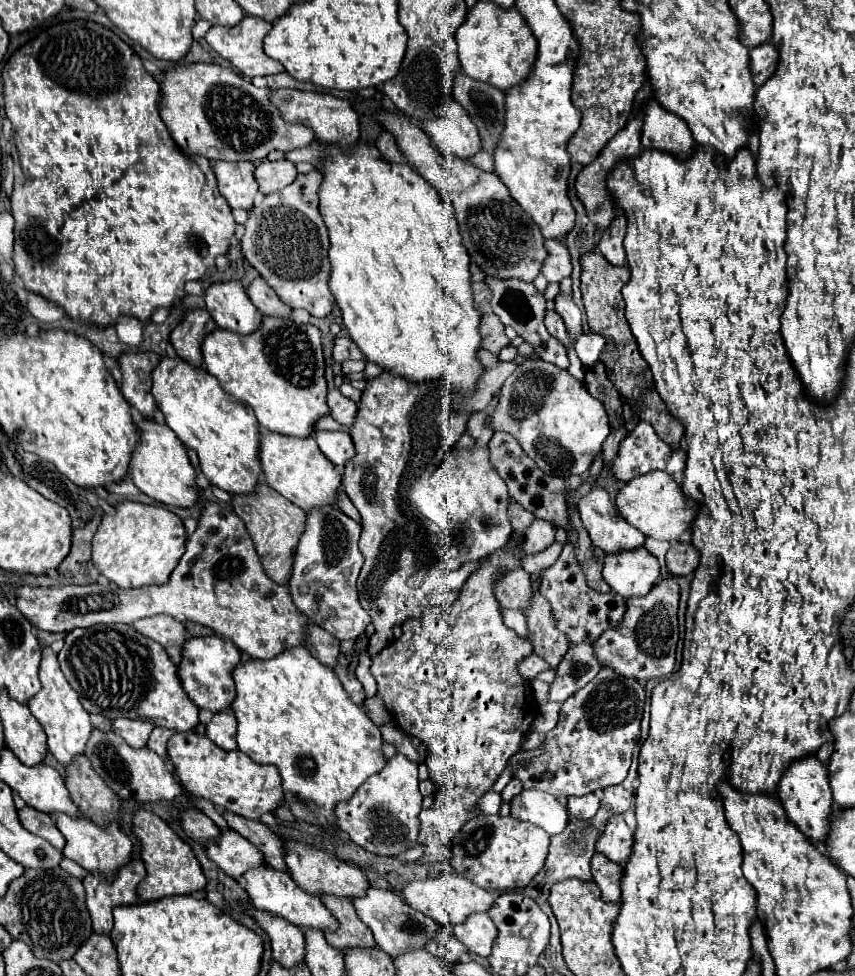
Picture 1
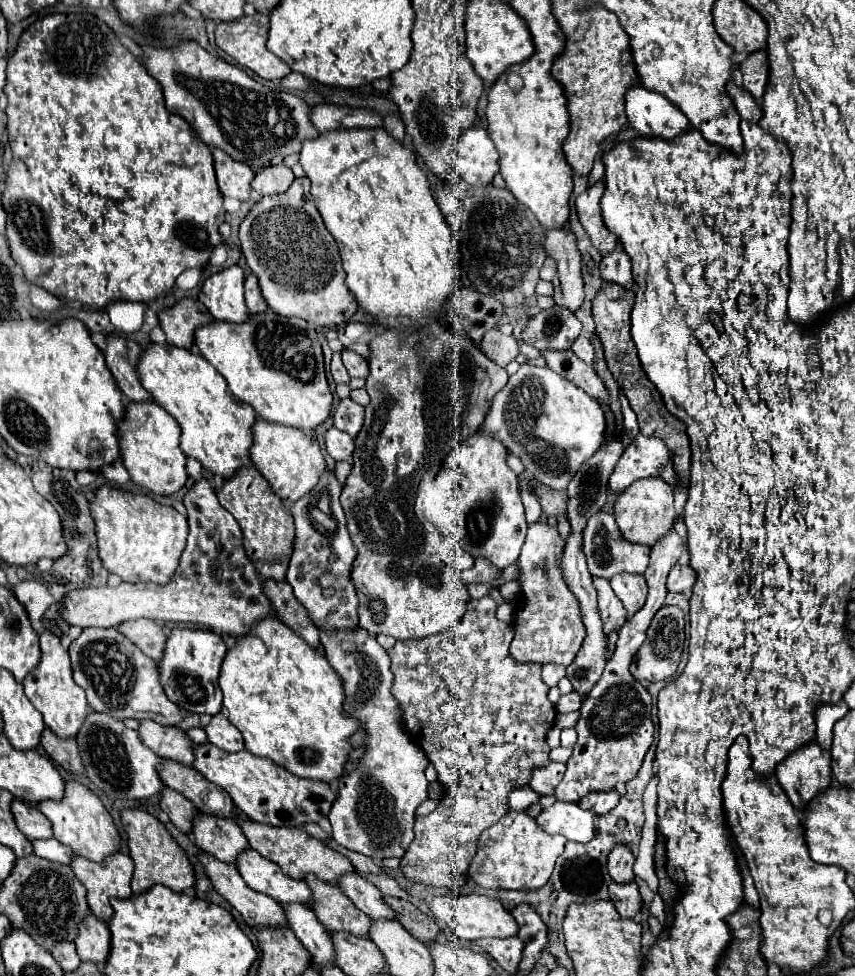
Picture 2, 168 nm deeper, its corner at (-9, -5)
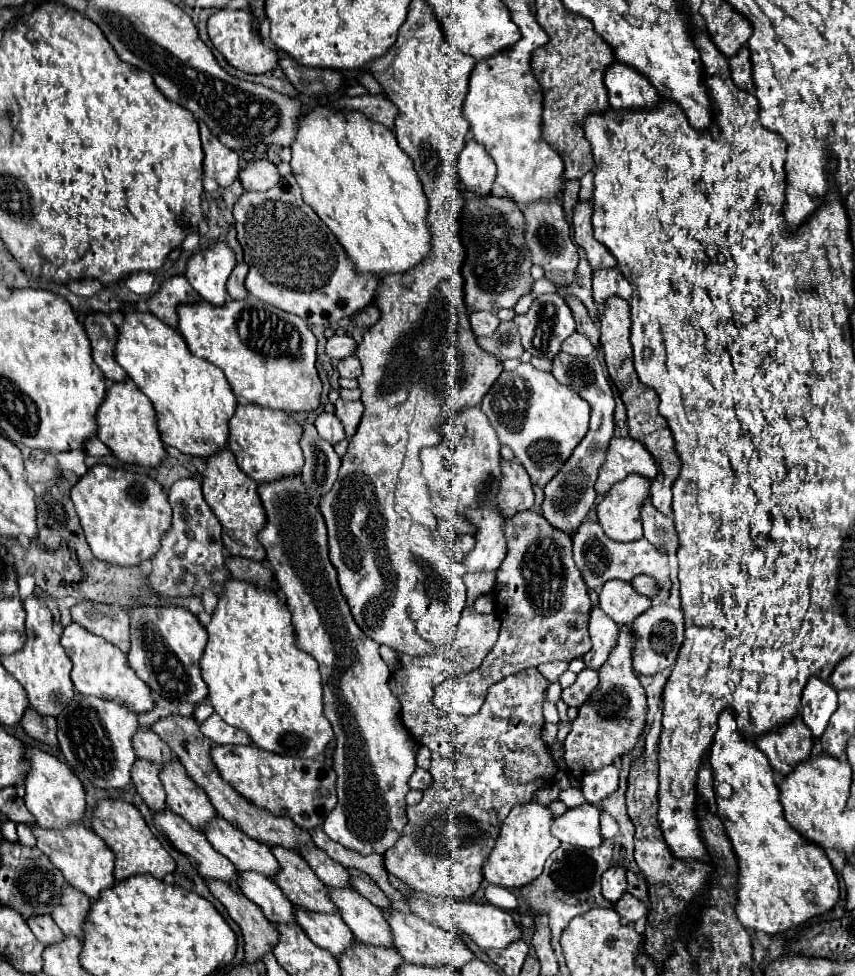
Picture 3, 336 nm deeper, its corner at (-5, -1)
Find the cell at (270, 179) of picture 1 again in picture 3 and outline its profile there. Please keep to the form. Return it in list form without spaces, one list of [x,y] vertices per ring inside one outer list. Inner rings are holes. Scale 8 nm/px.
[[[267,159],[249,161],[245,169],[239,173],[239,181],[243,183],[245,191],[267,191],[277,185],[281,179],[277,167]]]

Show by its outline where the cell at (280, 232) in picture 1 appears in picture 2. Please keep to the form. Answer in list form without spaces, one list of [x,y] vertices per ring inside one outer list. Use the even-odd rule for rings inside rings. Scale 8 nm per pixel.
[[[307,177],[295,179],[285,193],[255,203],[239,227],[239,239],[247,265],[257,275],[261,293],[275,313],[299,317],[317,327],[335,327],[347,323],[357,311],[357,301],[345,287],[337,243],[317,211]]]

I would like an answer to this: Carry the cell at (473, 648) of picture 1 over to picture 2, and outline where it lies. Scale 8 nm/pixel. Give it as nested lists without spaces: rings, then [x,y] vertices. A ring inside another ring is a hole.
[[[471,601],[467,605],[467,611],[465,611],[463,619],[459,621],[459,625],[455,629],[443,631],[443,633],[437,633],[437,635],[425,637],[425,639],[397,641],[395,647],[389,649],[391,673],[395,677],[391,693],[397,699],[397,703],[401,705],[401,709],[403,709],[405,729],[407,729],[407,733],[411,737],[417,737],[417,743],[423,747],[427,759],[433,763],[433,767],[439,773],[439,783],[445,787],[445,799],[439,803],[439,807],[433,813],[429,813],[427,817],[417,817],[415,819],[415,841],[409,845],[407,853],[401,859],[401,871],[405,873],[407,879],[417,881],[417,883],[425,883],[425,885],[433,885],[433,887],[451,887],[451,889],[459,889],[461,885],[465,885],[465,881],[467,881],[467,867],[469,867],[471,855],[475,855],[477,839],[479,839],[483,829],[495,825],[507,813],[507,793],[509,793],[509,789],[529,783],[531,771],[535,767],[543,767],[543,765],[549,763],[551,747],[545,743],[545,735],[553,727],[555,715],[557,715],[553,703],[547,699],[549,687],[541,681],[541,665],[539,663],[519,663],[517,659],[511,659],[509,647],[511,647],[511,639],[515,637],[515,631],[513,631],[511,625],[499,621],[495,617],[495,611],[497,609],[491,609],[491,601]]]

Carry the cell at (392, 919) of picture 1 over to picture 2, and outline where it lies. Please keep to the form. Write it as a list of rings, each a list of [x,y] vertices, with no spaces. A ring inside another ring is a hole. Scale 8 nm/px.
[[[351,873],[345,875],[339,883],[341,891],[363,911],[367,913],[371,919],[389,919],[389,921],[399,921],[399,913],[395,913],[385,901],[383,901],[383,893],[371,885],[369,881],[365,881],[361,875]]]

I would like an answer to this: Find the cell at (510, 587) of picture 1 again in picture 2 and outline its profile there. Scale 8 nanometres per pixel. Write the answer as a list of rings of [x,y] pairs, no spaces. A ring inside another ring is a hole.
[[[475,559],[475,565],[467,571],[461,573],[461,579],[471,585],[471,583],[491,583],[495,585],[495,581],[501,579],[501,569],[495,567],[493,563],[487,563],[487,559]]]

